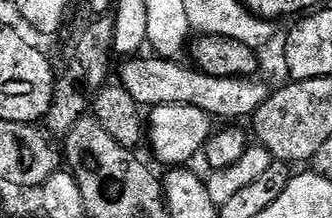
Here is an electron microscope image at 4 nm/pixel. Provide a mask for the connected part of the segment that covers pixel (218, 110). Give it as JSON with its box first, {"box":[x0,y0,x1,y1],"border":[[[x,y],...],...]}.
{"box":[119,57,271,121],"border":[[[129,57],[122,62],[125,64],[121,67],[119,82],[143,109],[152,109],[167,103],[182,103],[188,107],[197,107],[215,119],[221,117],[231,119],[227,121],[239,121],[241,117],[250,118],[271,93],[270,87],[255,77],[221,78],[214,81],[211,76],[198,73],[192,66],[180,67],[180,62],[171,59],[141,58]]]}

